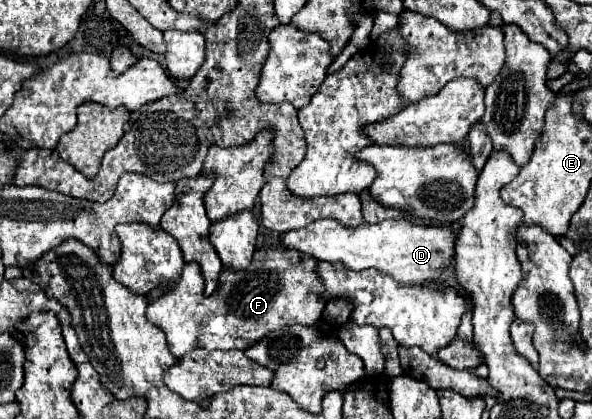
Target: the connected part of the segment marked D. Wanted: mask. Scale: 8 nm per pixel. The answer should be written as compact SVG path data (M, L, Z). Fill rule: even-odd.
M319 219L309 227L281 235L281 243L285 247L301 249L303 253L315 255L319 261L343 263L353 271L373 267L385 275L391 275L399 285L423 285L437 281L437 277L453 265L455 241L457 233L445 225L417 225L407 219L389 219L377 225L365 223L355 229L347 229L333 219Z

